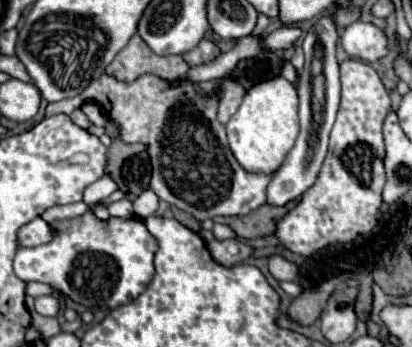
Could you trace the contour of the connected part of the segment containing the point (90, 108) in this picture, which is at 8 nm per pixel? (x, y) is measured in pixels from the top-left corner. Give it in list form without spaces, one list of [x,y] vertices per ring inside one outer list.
[[[85,102],[81,106],[82,111],[88,116],[90,122],[98,127],[105,127],[108,122],[108,118],[105,111],[99,104],[95,102]]]

